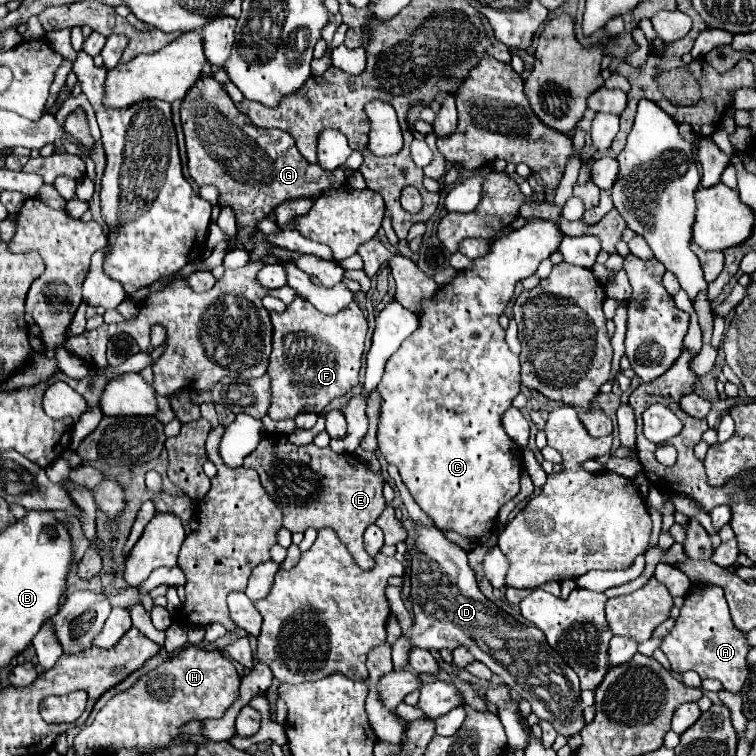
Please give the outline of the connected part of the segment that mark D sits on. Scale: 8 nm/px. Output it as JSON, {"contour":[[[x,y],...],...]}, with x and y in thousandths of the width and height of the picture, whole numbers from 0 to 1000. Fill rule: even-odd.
{"contour":[[[553,697],[553,713],[550,713],[550,729],[553,734],[545,737],[545,800],[548,800],[548,824],[545,832],[537,835],[537,840],[529,840],[526,848],[519,853],[519,877],[521,885],[534,885],[540,880],[537,866],[542,864],[542,856],[553,858],[603,858],[603,856],[616,856],[630,874],[640,877],[664,903],[669,903],[685,922],[696,925],[704,933],[704,943],[709,943],[714,951],[722,951],[733,959],[738,972],[757,975],[770,967],[772,956],[772,933],[767,925],[767,906],[765,906],[765,893],[759,885],[754,885],[722,851],[720,837],[706,829],[706,827],[690,827],[680,816],[669,813],[661,803],[656,803],[648,792],[638,787],[632,779],[627,755],[619,747],[616,729],[608,726],[606,721],[595,718],[585,702],[574,697]]]}

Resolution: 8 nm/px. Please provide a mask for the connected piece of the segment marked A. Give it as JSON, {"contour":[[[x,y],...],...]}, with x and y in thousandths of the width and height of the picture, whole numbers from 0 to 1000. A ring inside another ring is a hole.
{"contour":[[[926,774],[921,782],[923,784],[910,784],[905,790],[899,816],[894,819],[889,835],[878,843],[873,858],[884,869],[892,890],[921,888],[926,898],[944,896],[955,901],[958,911],[976,917],[989,893],[992,853],[987,851],[987,840],[971,829],[955,776]]]}

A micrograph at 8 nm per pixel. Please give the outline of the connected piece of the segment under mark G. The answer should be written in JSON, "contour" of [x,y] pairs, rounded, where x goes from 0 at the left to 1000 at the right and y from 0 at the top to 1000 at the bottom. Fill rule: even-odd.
{"contour":[[[265,102],[246,123],[238,139],[241,171],[246,181],[249,224],[262,245],[286,245],[291,253],[291,274],[302,271],[312,282],[312,295],[320,300],[317,321],[339,306],[339,295],[354,287],[365,271],[394,261],[418,261],[434,249],[458,243],[451,222],[429,226],[423,218],[410,218],[392,197],[389,184],[370,171],[341,171],[320,152],[302,123],[283,102]],[[302,160],[323,179],[304,179]]]}

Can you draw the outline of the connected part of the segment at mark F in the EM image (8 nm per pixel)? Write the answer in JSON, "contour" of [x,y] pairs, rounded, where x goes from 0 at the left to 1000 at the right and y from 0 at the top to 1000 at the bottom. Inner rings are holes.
{"contour":[[[392,393],[376,414],[357,414],[357,419],[362,430],[354,483],[354,496],[360,501],[357,554],[389,554],[405,544],[426,546],[439,528],[455,525],[474,509],[487,425],[471,401],[463,401],[463,406],[455,406],[444,417],[426,417],[399,393]]]}

